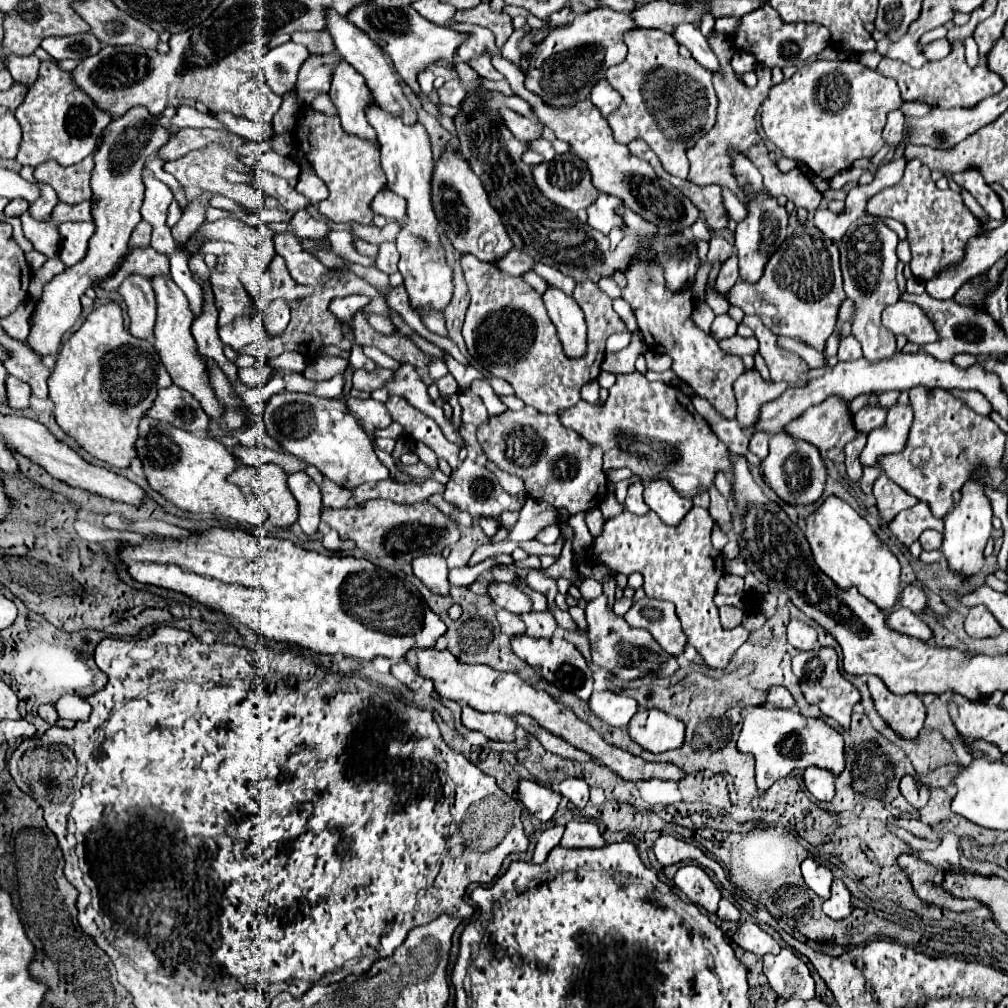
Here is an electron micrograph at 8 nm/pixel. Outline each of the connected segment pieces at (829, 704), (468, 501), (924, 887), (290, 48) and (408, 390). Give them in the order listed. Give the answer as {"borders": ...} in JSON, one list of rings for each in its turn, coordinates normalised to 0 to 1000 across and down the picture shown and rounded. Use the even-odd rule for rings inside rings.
{"borders":[[[[808,644],[808,646],[794,646],[788,654],[786,654],[786,666],[794,676],[796,688],[800,691],[802,697],[812,699],[813,705],[827,713],[837,725],[843,723],[843,709],[845,709],[845,701],[853,695],[853,688],[851,684],[835,672],[833,664],[831,664],[831,650],[827,644]]],[[[462,455],[452,467],[448,467],[442,487],[440,487],[440,495],[448,499],[454,507],[462,507],[468,513],[490,513],[490,515],[494,515],[500,507],[516,507],[522,499],[520,493],[506,491],[500,485],[496,485],[492,471],[486,469],[482,463],[472,461],[466,455]]],[[[891,848],[889,856],[899,866],[899,870],[903,872],[909,888],[917,896],[931,898],[933,902],[940,902],[940,904],[958,904],[958,902],[974,900],[970,894],[956,894],[956,892],[948,892],[944,888],[938,888],[933,882],[935,862],[931,862],[927,858],[921,858],[917,854],[911,854],[905,848]]],[[[290,41],[268,49],[268,86],[272,92],[282,94],[292,86],[296,68],[306,55],[308,53],[302,45],[294,45]]],[[[399,360],[397,366],[393,366],[393,374],[389,374],[387,378],[381,380],[381,386],[385,386],[387,392],[397,392],[397,394],[401,394],[401,396],[407,398],[413,406],[417,406],[419,410],[423,410],[425,414],[429,414],[429,416],[437,422],[440,434],[442,434],[446,439],[450,439],[450,441],[454,441],[454,443],[460,443],[460,441],[462,441],[460,436],[456,434],[454,426],[448,422],[448,418],[442,416],[440,410],[438,410],[438,406],[433,404],[431,398],[425,394],[425,390],[423,390],[425,382],[419,378],[419,374],[415,372],[415,368],[413,368],[409,362]]]]}

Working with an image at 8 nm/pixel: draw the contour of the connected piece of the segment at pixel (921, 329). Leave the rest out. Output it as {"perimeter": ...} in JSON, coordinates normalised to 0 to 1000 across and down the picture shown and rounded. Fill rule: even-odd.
{"perimeter":[[[891,297],[887,303],[881,303],[875,309],[875,322],[887,332],[897,332],[909,342],[927,340],[931,336],[931,330],[917,309],[909,301],[897,297]]]}

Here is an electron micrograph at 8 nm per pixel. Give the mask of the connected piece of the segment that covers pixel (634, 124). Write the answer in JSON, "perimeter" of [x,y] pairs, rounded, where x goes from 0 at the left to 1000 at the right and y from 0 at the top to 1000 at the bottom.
{"perimeter":[[[625,29],[619,33],[619,41],[623,45],[621,59],[605,66],[601,70],[603,82],[617,94],[617,104],[601,116],[603,124],[609,130],[609,138],[613,142],[623,144],[629,138],[637,138],[643,142],[643,146],[653,154],[657,166],[675,178],[681,178],[683,174],[683,158],[681,148],[690,142],[706,124],[710,116],[710,92],[706,86],[706,72],[698,68],[690,59],[679,59],[673,53],[673,43],[655,29]]]}

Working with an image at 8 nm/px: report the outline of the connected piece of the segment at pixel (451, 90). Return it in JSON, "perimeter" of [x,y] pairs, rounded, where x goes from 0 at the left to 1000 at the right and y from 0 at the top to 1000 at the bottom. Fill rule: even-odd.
{"perimeter":[[[450,76],[450,78],[444,78],[444,80],[435,88],[435,94],[437,94],[437,102],[438,102],[438,104],[456,106],[458,100],[462,98],[462,86],[454,80],[454,76]]]}

